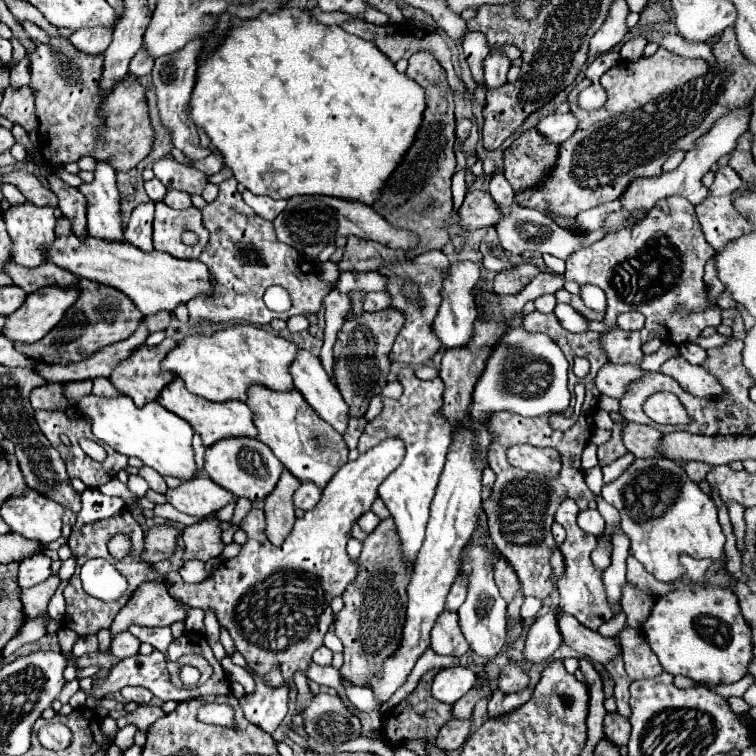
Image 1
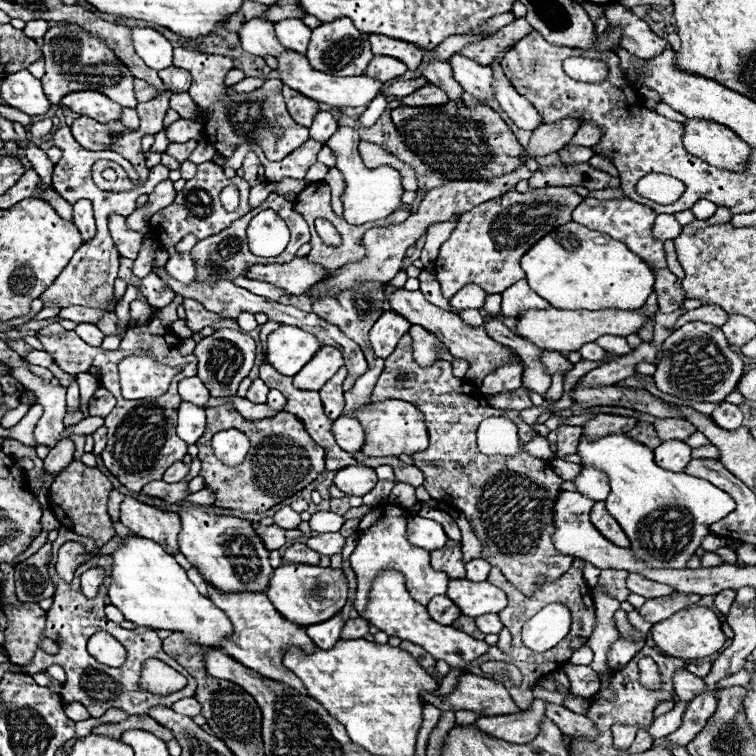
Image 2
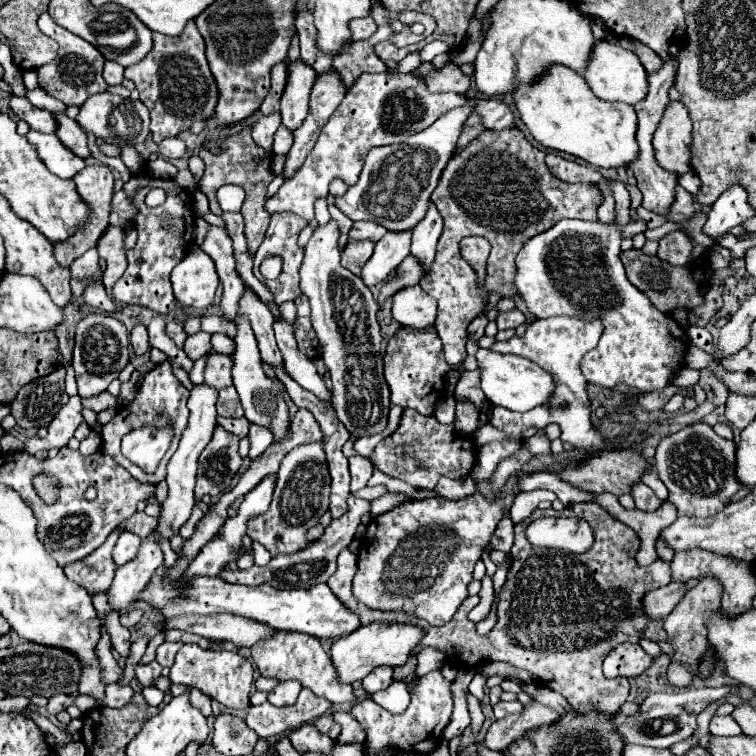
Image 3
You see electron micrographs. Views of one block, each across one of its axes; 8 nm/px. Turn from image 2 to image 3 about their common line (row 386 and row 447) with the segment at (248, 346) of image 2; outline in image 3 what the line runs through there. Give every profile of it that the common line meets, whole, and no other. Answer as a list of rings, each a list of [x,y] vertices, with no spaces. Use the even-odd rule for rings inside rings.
[[[216,426],[216,432],[198,460],[196,502],[202,496],[220,496],[230,490],[230,482],[242,466],[238,456],[238,438],[224,428]]]

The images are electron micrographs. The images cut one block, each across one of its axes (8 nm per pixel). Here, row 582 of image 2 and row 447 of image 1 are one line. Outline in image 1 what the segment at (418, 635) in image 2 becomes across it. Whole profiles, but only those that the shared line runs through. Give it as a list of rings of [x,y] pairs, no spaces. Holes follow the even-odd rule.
[[[386,438],[366,454],[360,454],[354,462],[344,464],[322,490],[322,498],[316,508],[296,520],[280,548],[270,544],[264,534],[264,510],[252,508],[240,522],[240,528],[248,536],[246,544],[236,558],[222,562],[210,578],[200,584],[186,584],[178,572],[166,574],[166,590],[170,596],[186,606],[200,608],[204,612],[212,610],[220,626],[230,632],[236,650],[258,674],[256,692],[252,696],[242,696],[240,706],[248,722],[270,734],[282,724],[288,711],[288,684],[268,688],[262,682],[262,676],[280,666],[288,682],[296,670],[308,670],[314,650],[322,646],[324,634],[334,622],[330,608],[332,598],[342,594],[358,572],[358,566],[350,564],[346,554],[352,526],[370,510],[378,496],[378,486],[398,468],[402,456],[402,440]]]

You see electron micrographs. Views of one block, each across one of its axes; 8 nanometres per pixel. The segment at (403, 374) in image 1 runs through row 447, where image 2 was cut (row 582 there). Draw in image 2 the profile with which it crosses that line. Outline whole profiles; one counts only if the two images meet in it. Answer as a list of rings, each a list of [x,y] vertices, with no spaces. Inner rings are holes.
[[[394,504],[376,506],[366,516],[362,516],[362,520],[358,524],[358,532],[356,532],[358,544],[356,544],[354,552],[350,554],[350,566],[358,578],[358,596],[356,596],[358,614],[364,614],[364,610],[366,610],[366,596],[370,592],[372,582],[380,576],[380,572],[386,572],[386,570],[402,572],[406,578],[406,586],[408,586],[410,596],[424,606],[434,596],[446,594],[450,578],[444,572],[436,572],[430,568],[430,552],[428,550],[416,548],[408,542],[406,522],[408,522],[408,512],[400,506],[394,506]]]

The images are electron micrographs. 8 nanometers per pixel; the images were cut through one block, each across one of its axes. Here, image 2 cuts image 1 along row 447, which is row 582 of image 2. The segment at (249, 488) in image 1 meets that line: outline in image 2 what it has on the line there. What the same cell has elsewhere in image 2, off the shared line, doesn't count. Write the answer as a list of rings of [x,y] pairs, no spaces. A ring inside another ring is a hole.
[[[182,506],[178,514],[182,522],[178,534],[180,552],[190,560],[194,568],[200,570],[204,580],[218,584],[222,592],[266,592],[272,572],[272,566],[268,564],[268,550],[248,520],[222,516],[192,506]]]

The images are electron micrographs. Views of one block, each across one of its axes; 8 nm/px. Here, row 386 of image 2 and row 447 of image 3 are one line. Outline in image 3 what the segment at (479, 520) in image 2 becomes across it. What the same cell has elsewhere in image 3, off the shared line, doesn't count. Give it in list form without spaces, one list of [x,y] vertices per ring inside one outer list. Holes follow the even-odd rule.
[[[406,408],[398,430],[394,434],[390,434],[388,438],[384,438],[374,448],[374,452],[370,454],[370,460],[380,472],[384,472],[392,478],[400,478],[400,480],[412,484],[414,488],[432,490],[442,476],[448,476],[454,480],[468,476],[472,470],[472,456],[474,456],[472,450],[470,450],[470,454],[466,454],[466,448],[452,424],[444,426],[436,418],[426,418],[426,416]],[[418,462],[424,464],[428,470],[420,470],[416,466]]]

